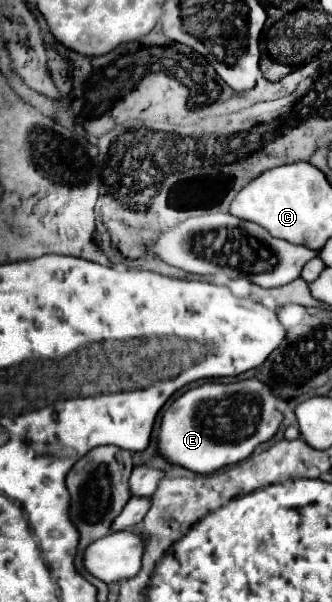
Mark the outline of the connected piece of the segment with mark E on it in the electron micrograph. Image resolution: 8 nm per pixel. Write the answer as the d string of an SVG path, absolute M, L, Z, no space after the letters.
M255 378L235 384L209 382L195 386L165 410L157 434L157 450L169 464L195 474L211 474L229 464L237 464L245 460L257 444L275 436L283 420L277 402L277 396Z

